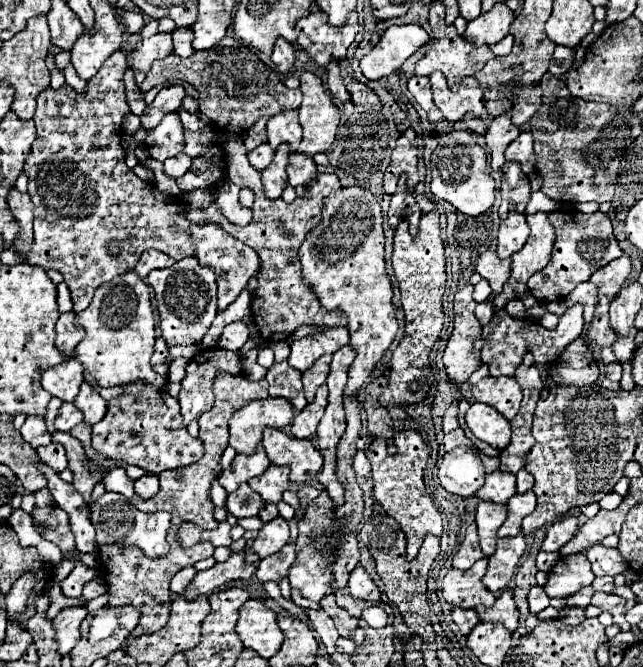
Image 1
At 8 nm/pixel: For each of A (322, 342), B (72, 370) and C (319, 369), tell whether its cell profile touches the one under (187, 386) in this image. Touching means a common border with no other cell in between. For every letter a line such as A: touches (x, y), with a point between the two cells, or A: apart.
A: apart
B: apart
C: apart

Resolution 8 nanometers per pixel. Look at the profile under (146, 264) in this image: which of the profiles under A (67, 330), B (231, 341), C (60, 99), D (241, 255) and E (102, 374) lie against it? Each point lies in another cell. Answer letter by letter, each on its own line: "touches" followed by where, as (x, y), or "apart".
A: apart
B: apart
C: touches (158, 250)
D: apart
E: touches (138, 275)

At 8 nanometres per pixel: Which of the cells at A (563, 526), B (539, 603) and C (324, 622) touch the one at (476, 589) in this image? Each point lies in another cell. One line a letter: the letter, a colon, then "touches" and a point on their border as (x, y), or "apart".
A: apart
B: apart
C: apart

